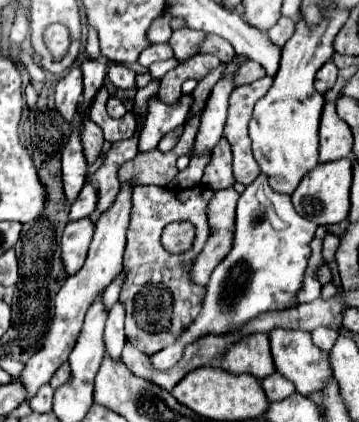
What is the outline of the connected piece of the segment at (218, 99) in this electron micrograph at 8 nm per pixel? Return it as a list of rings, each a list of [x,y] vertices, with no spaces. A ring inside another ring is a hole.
[[[234,55],[232,61],[226,65],[220,81],[212,87],[210,99],[204,107],[204,113],[200,117],[200,127],[194,139],[192,155],[208,155],[216,147],[216,143],[222,139],[222,129],[228,115],[228,97],[234,89],[234,75],[242,63],[250,61],[246,55]]]

